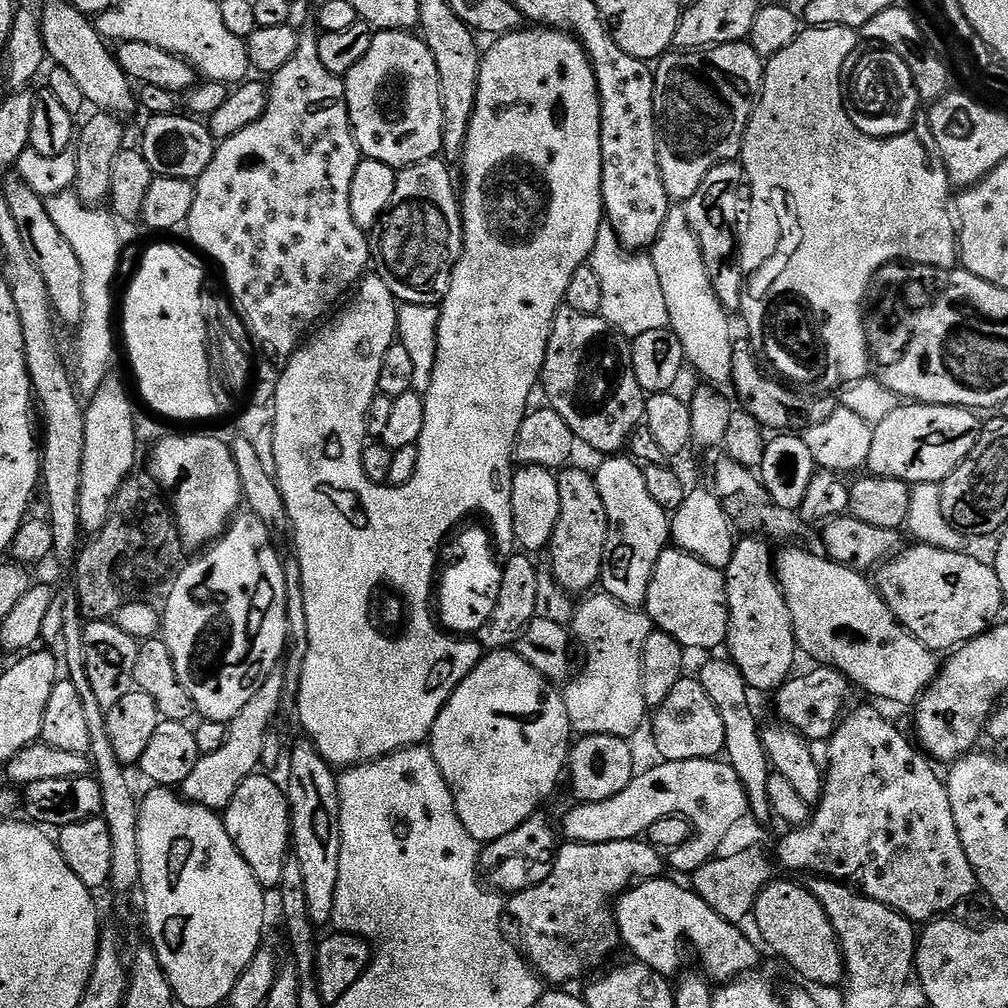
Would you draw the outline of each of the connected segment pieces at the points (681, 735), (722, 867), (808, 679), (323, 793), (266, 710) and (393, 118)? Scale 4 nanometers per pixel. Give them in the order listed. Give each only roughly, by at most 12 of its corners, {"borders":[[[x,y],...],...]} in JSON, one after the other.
{"borders":[[[699,679],[651,715],[661,761],[710,760],[726,730]],[[761,847],[719,858],[690,884],[720,917],[739,925],[771,883]],[[813,667],[775,689],[776,712],[809,742],[831,740],[850,681]],[[300,738],[286,756],[291,851],[313,925],[332,924],[340,785]],[[283,671],[227,721],[222,750],[200,757],[184,799],[228,807],[260,768],[280,716]],[[377,31],[343,77],[356,144],[399,170],[441,155],[438,66]]]}

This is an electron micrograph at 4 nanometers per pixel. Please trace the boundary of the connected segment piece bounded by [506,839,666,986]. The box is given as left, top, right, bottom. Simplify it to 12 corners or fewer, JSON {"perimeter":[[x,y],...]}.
{"perimeter":[[643,839],[565,843],[506,908],[564,986],[621,947],[614,901],[666,868]]}

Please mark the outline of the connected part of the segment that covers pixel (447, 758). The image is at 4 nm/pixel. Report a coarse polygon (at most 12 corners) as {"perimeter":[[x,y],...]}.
{"perimeter":[[492,650],[430,747],[476,841],[510,834],[565,775],[561,689]]}

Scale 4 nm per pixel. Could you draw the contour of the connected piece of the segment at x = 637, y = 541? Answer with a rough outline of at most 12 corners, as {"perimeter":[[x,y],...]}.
{"perimeter":[[612,454],[594,475],[608,537],[599,587],[643,609],[670,544],[644,468]]}

